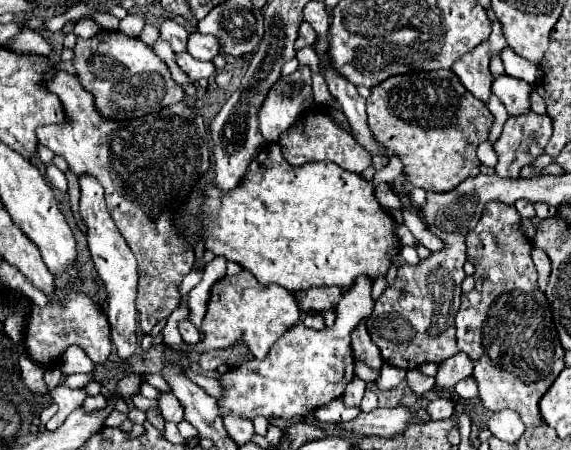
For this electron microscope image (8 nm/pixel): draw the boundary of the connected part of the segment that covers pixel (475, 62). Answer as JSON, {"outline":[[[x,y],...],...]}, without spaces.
{"outline":[[[497,18],[491,19],[492,32],[489,39],[479,45],[477,49],[473,49],[471,53],[467,53],[465,57],[461,57],[457,63],[453,63],[451,71],[461,79],[463,87],[475,95],[477,99],[481,99],[483,103],[489,101],[491,95],[491,81],[493,75],[489,73],[489,59],[491,55],[497,55],[497,51],[501,51],[507,43],[503,37],[502,26]]]}

